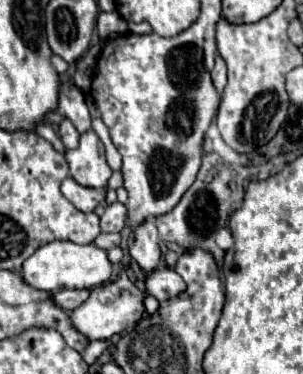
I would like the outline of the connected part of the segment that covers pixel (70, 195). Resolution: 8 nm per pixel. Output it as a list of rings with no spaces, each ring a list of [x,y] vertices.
[[[66,177],[62,181],[62,195],[80,211],[94,211],[98,203],[104,201],[106,189],[92,189],[78,185],[72,177]]]

